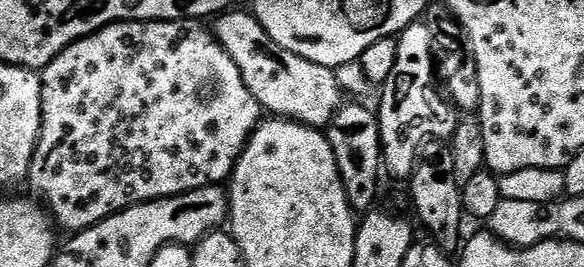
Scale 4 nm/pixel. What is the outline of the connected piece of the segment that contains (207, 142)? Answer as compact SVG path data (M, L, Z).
M120 20L106 24L101 30L68 45L42 69L39 141L35 146L26 183L31 184L36 192L34 195L45 205L52 221L60 229L63 227L67 234L82 232L135 204L181 195L195 188L204 188L207 184L222 185L234 172L235 161L243 153L247 139L259 127L264 111L257 98L249 94L245 78L241 78L241 70L237 70L237 62L233 62L233 58L229 58L229 54L219 45L214 31L210 27L203 27L207 26L197 20Z

